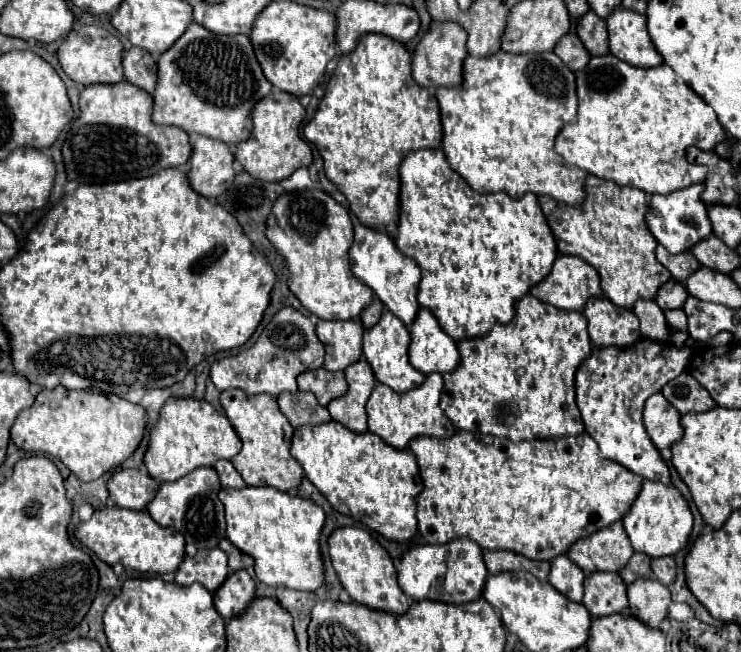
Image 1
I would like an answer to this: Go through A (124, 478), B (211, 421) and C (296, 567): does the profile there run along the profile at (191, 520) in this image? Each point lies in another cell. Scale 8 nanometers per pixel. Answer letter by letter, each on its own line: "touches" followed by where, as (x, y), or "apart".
A: touches (154, 496)
B: touches (187, 474)
C: touches (224, 511)

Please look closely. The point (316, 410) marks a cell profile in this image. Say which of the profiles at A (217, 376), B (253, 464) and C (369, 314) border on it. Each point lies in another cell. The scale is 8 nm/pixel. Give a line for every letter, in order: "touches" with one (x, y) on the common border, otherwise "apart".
A: touches (288, 392)
B: touches (284, 414)
C: apart

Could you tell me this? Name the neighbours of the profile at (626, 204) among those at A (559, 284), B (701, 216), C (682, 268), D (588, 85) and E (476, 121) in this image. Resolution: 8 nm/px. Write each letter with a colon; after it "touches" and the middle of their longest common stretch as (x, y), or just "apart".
A: touches (588, 264)
B: touches (647, 222)
C: touches (662, 263)
D: touches (620, 185)
E: touches (565, 202)

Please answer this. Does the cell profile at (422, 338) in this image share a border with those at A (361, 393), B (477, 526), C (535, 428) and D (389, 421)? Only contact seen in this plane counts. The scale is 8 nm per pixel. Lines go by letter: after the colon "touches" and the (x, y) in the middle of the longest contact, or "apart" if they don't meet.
A: apart
B: apart
C: touches (458, 363)
D: touches (434, 372)

